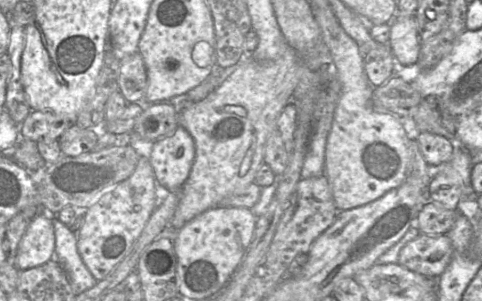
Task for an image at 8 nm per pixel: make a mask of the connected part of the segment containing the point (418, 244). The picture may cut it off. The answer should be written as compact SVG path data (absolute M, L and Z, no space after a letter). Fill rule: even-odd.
M420 233L400 250L397 263L426 277L438 278L449 265L453 251L447 235Z

